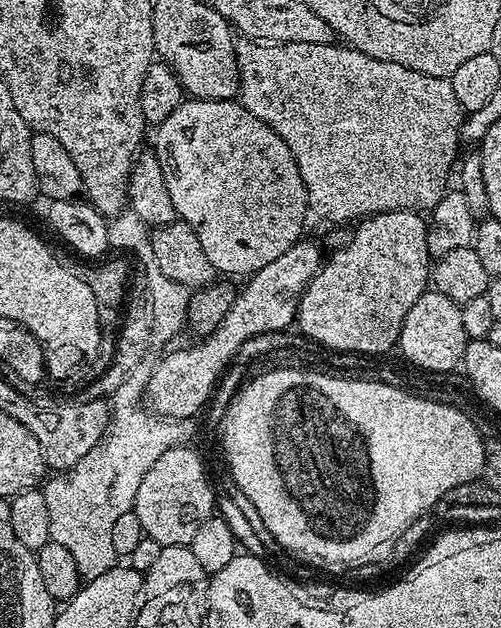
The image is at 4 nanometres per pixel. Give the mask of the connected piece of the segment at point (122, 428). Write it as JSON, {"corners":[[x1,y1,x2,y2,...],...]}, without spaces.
{"corners":[[142,367,127,377,127,383,119,387,111,398,111,420,109,431,104,441,96,445,85,455,73,469,64,470,60,475,50,476,44,482,43,492,47,499,47,509,51,514,51,535,55,543,63,543,80,568,82,578,98,577,103,571,114,568,118,564,119,554,113,542,115,522,119,515,131,512,135,503,135,491,139,491,139,483,143,483,143,475,155,467,155,462,162,457,163,451,171,451,177,445,189,445,197,433,197,421,192,417,163,417,154,413,143,400,145,388,149,382,150,370]]}

